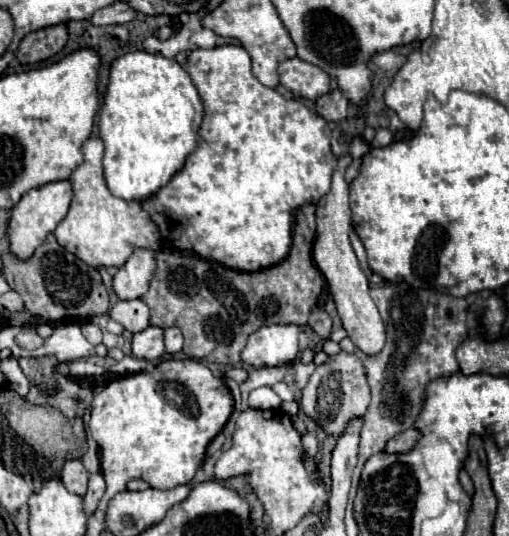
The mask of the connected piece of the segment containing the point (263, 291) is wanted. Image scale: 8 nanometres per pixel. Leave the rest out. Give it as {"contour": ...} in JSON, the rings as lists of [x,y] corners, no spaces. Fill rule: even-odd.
{"contour":[[[309,204],[297,212],[295,226],[293,226],[293,246],[287,258],[281,264],[275,264],[259,272],[229,270],[223,264],[209,262],[209,260],[183,254],[183,252],[159,252],[155,278],[151,280],[149,292],[141,296],[141,300],[151,310],[151,324],[161,326],[161,328],[169,328],[169,326],[181,328],[185,336],[183,352],[189,358],[195,358],[201,362],[217,362],[217,364],[237,364],[247,336],[265,324],[305,326],[325,284],[325,278],[321,276],[319,268],[313,264],[311,250],[315,242],[315,230],[309,226],[305,210],[315,210],[315,206]]]}

